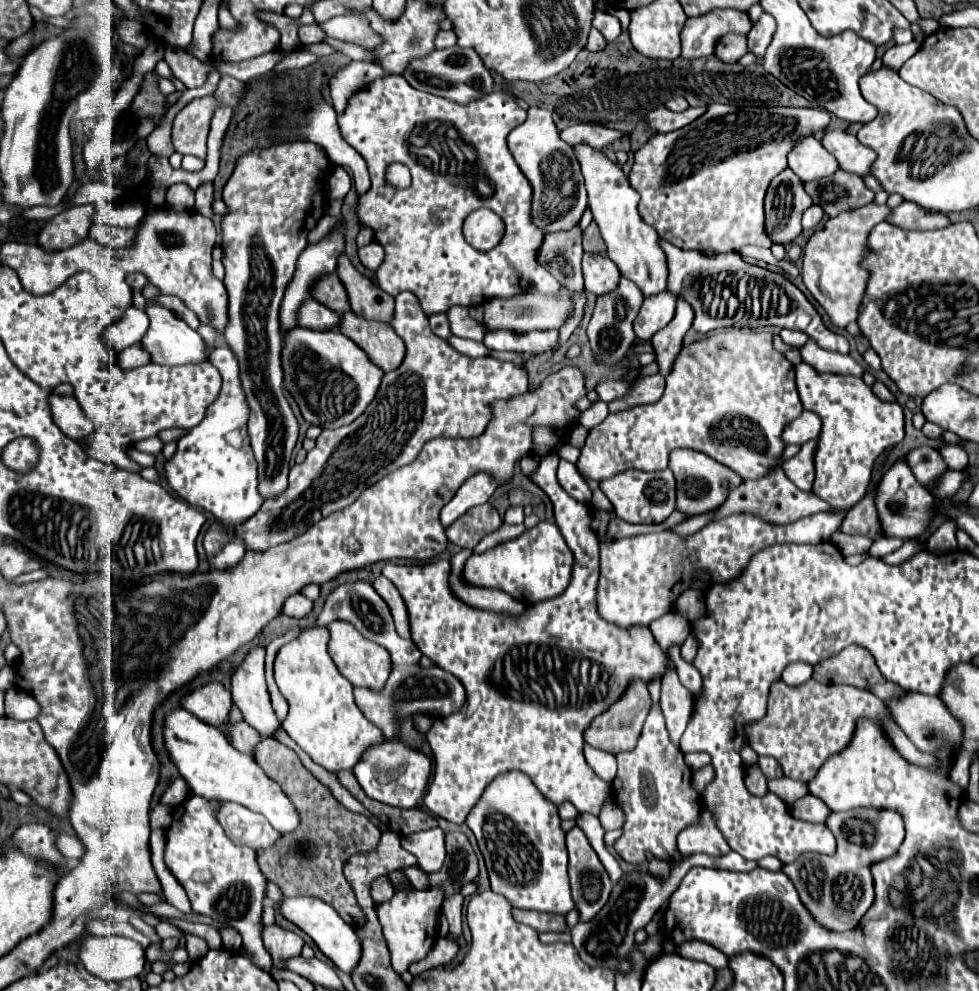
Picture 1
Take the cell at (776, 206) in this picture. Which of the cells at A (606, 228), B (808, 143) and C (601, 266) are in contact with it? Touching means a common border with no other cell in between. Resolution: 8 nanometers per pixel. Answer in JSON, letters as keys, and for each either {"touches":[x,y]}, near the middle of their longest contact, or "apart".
{"A":"apart","B":{"touches":[795,174]},"C":"apart"}

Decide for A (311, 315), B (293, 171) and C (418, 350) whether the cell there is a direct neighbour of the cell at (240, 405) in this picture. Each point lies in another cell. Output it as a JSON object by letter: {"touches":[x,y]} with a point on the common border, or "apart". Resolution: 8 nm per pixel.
{"A":"apart","B":{"touches":[247,420]},"C":{"touches":[250,517]}}

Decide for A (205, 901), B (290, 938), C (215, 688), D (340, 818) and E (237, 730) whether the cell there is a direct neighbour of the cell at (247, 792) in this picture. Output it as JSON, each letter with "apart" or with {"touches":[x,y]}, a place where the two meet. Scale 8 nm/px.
{"A":{"touches":[207,799]},"B":"apart","C":{"touches":[201,719]},"D":{"touches":[283,791]},"E":{"touches":[239,750]}}

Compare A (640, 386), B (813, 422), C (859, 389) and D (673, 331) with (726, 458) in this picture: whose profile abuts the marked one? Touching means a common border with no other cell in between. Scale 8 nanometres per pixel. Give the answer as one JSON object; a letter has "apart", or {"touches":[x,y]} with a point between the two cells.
{"A":{"touches":[643,403]},"B":{"touches":[786,425]},"C":{"touches":[797,389]},"D":{"touches":[675,360]}}

